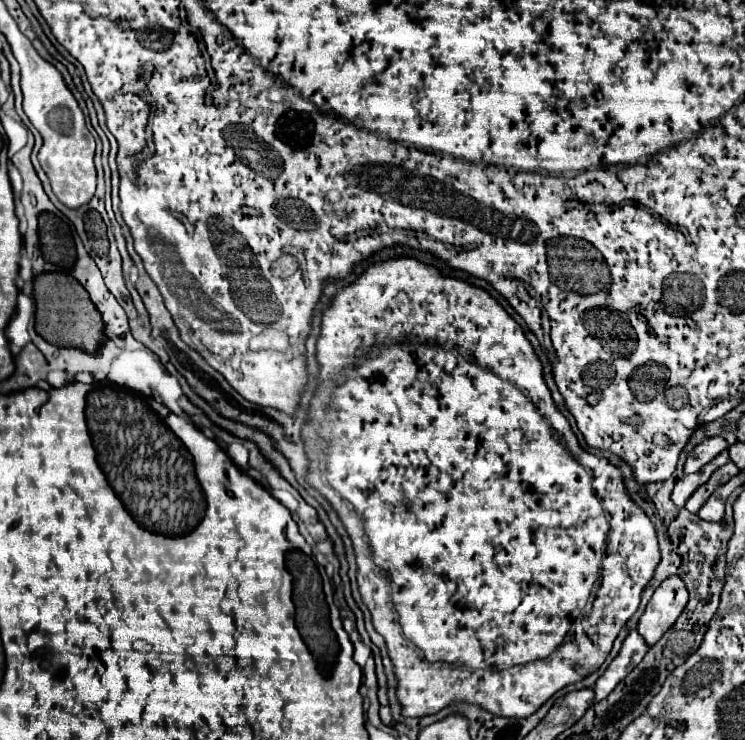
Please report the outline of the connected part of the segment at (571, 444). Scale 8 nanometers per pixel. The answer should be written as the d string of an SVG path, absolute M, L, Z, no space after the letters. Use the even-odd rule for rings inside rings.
M399 257L399 259L387 259L387 261L381 261L373 267L367 267L351 285L347 285L335 293L331 305L323 311L321 333L319 333L316 344L316 358L319 363L317 378L320 384L328 386L328 391L331 390L331 393L329 393L329 399L323 409L319 409L319 413L309 413L308 422L311 423L307 423L301 430L302 440L306 440L304 441L305 452L310 461L305 479L323 497L327 497L327 501L337 511L341 523L345 525L345 529L353 541L353 551L357 557L359 593L361 593L363 603L371 611L371 621L373 621L375 631L379 635L383 635L383 639L387 643L387 653L393 663L393 673L397 677L397 699L401 705L401 715L403 717L425 717L425 715L435 715L453 703L473 703L473 705L479 705L481 709L485 709L497 717L527 719L547 699L551 699L559 689L585 679L587 675L593 673L593 669L597 671L603 665L603 661L607 659L615 637L619 635L623 625L637 611L639 601L641 601L641 591L651 581L655 567L661 561L657 533L655 533L651 519L645 515L645 511L629 497L621 471L615 465L611 465L607 459L595 457L595 455L587 453L585 449L581 449L575 433L571 431L569 421L559 413L557 405L553 403L551 391L543 379L543 365L541 365L539 357L535 355L533 345L525 337L521 325L485 289L469 285L467 281L457 279L457 277L445 277L437 267L421 263L415 257ZM379 337L381 337L381 343L389 343L389 345L381 345L381 347L373 349L365 359L357 361L353 365L353 369L347 369L337 379L337 385L331 389L331 382L335 379L335 371L343 371L343 367L347 367L347 363L351 363L351 359L355 359L355 355L359 355L359 351L367 351L367 347L379 345ZM321 447L325 447L323 457L325 457L327 481L335 491L331 491L331 487L327 487L325 475L321 475L321 471L319 471L321 470L319 469ZM339 495L343 499L347 499L363 519L359 519L359 515L355 515L355 511L349 507L349 503L343 501ZM363 521L365 521L365 535L369 539L371 549L367 547L367 541L363 535ZM375 565L389 579L391 601L389 601L387 581L375 573L375 569L377 569ZM599 577L601 577L601 585L599 585L599 593L593 601L593 609L591 609L593 617L591 619L581 617L585 611L585 605L591 597L593 583L597 583ZM587 627L595 629L595 639L591 639L587 635ZM443 663L461 665L465 669L443 667Z

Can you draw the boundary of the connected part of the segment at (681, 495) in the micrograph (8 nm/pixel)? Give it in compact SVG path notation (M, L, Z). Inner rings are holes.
M721 451L711 463L703 465L701 471L697 471L697 473L693 473L693 475L683 475L683 477L675 483L675 489L673 489L673 493L671 493L671 501L673 501L677 507L683 507L685 501L691 497L691 493L693 493L697 487L701 487L705 481L709 481L711 473L713 473L715 469L719 469L721 465L725 465L727 461L729 461L727 451Z

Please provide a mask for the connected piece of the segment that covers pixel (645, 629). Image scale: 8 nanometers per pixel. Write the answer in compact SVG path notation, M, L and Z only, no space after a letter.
M679 577L665 579L657 587L637 625L639 635L645 639L649 647L653 647L665 635L665 631L677 621L677 617L687 605L687 597L689 593Z

